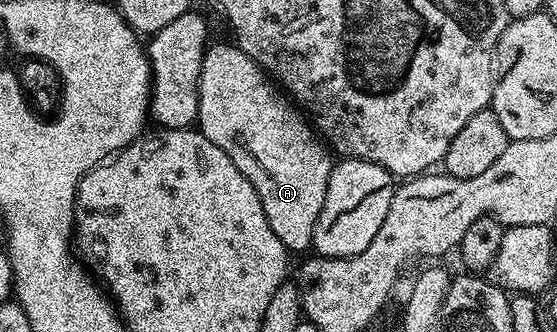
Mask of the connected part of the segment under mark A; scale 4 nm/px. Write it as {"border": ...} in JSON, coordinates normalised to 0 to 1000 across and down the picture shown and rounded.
{"border":[[[379,130],[366,163],[366,187],[359,199],[359,259],[355,262],[359,307],[355,310],[354,383],[373,416],[373,428],[388,428],[388,440],[395,440],[395,452],[402,452],[402,464],[409,464],[409,476],[417,476],[417,488],[431,512],[431,524],[438,524],[438,536],[445,536],[445,548],[452,548],[452,560],[467,596],[467,620],[474,620],[481,681],[488,681],[488,696],[496,702],[496,717],[503,717],[503,729],[513,747],[515,762],[542,759],[548,747],[555,750],[562,738],[567,657],[575,657],[575,633],[582,633],[582,584],[589,584],[589,542],[601,497],[601,485],[592,482],[592,470],[596,473],[594,449],[580,431],[569,395],[553,370],[551,352],[508,286],[501,256],[470,214],[470,202],[451,169],[438,163],[438,151],[427,142],[425,130],[411,130]]]}

